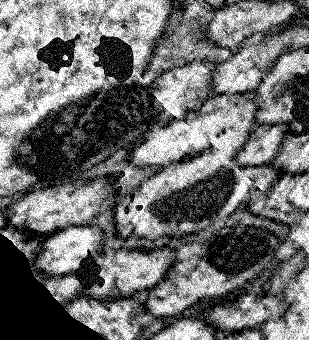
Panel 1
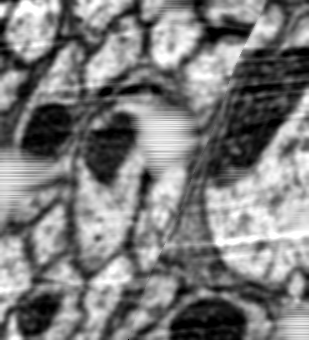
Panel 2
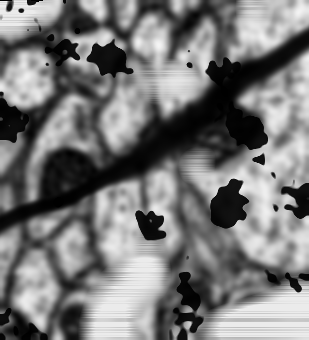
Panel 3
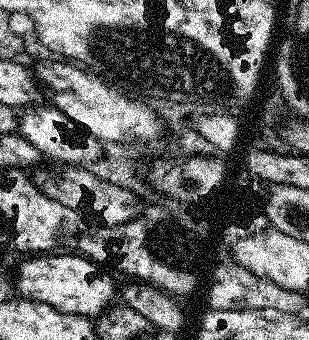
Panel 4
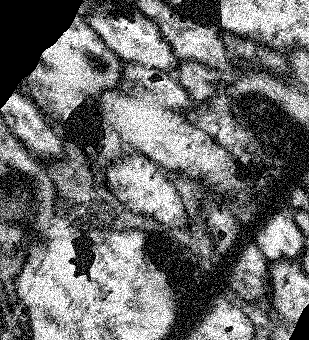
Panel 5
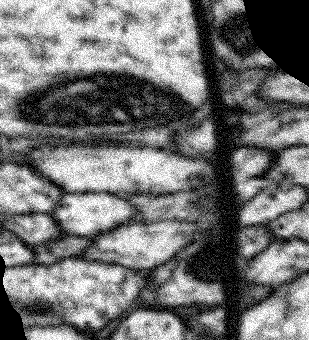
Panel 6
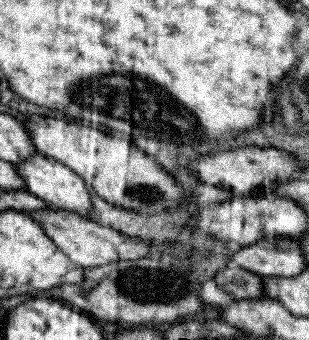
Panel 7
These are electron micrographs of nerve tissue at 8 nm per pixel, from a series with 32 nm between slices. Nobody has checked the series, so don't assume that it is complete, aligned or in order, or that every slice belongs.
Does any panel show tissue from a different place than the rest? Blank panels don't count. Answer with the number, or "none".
none

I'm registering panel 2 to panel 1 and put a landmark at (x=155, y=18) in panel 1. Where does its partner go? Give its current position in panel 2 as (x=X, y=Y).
(x=225, y=241)

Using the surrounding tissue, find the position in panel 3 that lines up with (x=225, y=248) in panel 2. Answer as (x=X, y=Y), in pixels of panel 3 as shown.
(x=240, y=231)

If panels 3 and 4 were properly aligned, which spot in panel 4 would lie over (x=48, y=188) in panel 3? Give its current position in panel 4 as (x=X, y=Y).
(x=183, y=264)

